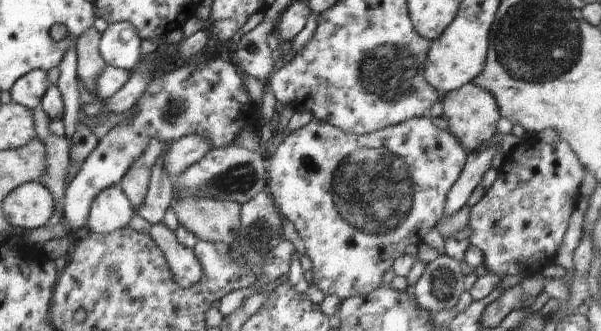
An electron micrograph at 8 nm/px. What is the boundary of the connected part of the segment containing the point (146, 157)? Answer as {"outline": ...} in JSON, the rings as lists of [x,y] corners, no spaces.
{"outline":[[[152,139],[146,150],[137,158],[128,172],[119,182],[124,194],[128,197],[134,210],[143,202],[149,187],[152,167],[156,164],[158,157],[163,154],[163,144]]]}

